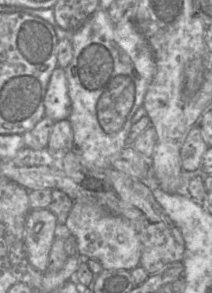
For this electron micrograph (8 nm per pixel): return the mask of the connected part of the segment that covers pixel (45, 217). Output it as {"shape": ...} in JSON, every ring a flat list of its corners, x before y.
{"shape":[[49,209,31,210,25,223,25,246,30,264,38,271,47,271,50,250,58,222]]}

